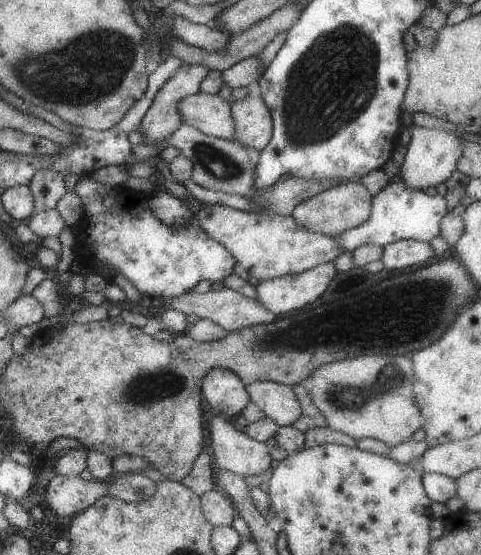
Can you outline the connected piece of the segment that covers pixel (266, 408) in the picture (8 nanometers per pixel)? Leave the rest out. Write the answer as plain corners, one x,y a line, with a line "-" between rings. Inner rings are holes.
257,380
244,386
244,390
264,417
278,427
291,425
300,414
300,405
291,387
274,381

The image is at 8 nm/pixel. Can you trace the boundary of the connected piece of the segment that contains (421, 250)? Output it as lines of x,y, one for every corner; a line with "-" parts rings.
409,238
394,241
383,247
381,262
383,268
387,270
401,270
401,268
423,264
433,256
435,253
429,242

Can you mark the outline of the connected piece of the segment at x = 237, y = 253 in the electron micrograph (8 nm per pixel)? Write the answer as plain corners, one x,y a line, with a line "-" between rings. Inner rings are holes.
205,204
193,217
201,230
219,242
247,270
249,276
258,281
305,272
313,266
335,260
343,252
335,240
337,236
303,230
291,216
266,212
248,213
217,204

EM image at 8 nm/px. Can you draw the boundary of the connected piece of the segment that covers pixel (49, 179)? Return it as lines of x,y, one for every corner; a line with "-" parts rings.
37,170
28,183
33,196
33,211
42,212
54,209
57,201
67,192
64,176
55,170

